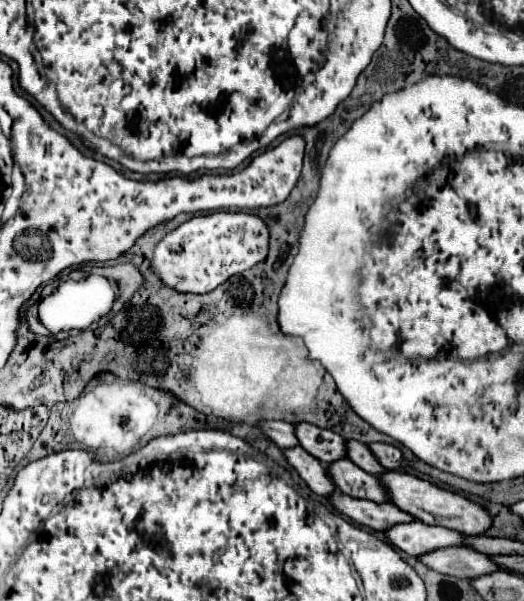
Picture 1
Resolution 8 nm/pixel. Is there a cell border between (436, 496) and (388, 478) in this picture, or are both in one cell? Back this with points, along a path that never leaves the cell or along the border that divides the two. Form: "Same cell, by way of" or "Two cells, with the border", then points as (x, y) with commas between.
Same cell, by way of (390, 477)

